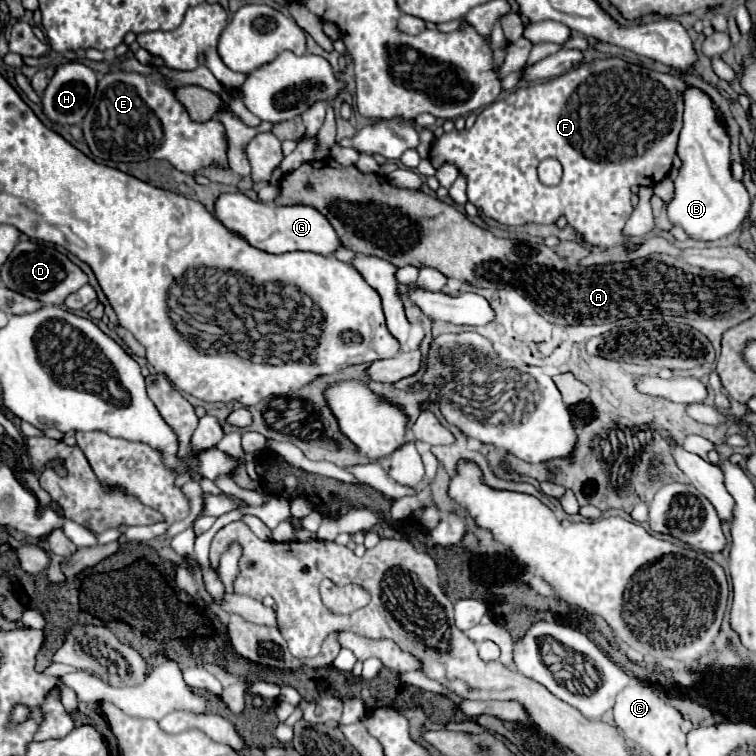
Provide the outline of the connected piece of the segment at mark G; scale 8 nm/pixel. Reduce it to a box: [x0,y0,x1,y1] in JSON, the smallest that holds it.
[214,193,342,255]

